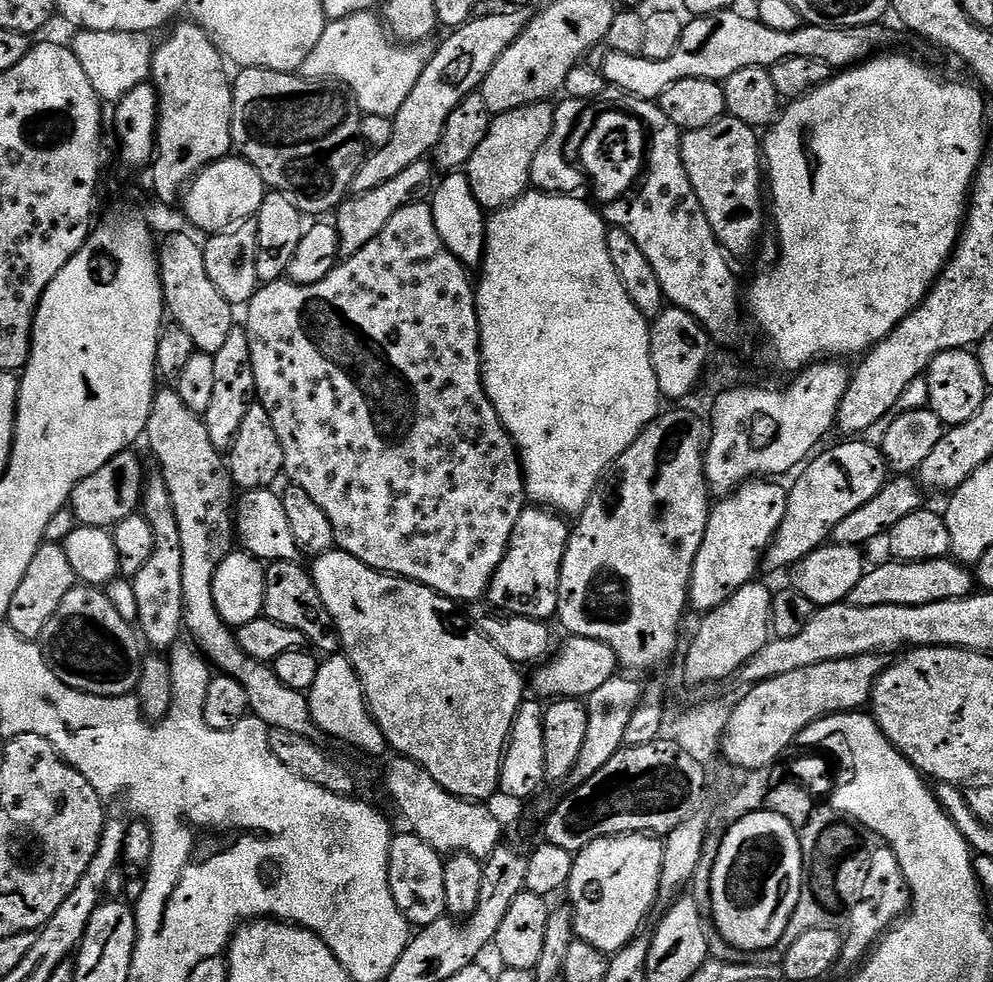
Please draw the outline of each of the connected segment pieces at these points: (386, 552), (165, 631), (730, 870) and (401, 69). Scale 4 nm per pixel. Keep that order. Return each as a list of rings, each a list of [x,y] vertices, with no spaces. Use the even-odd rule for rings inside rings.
[[[431,203],[407,204],[402,210],[398,210],[398,214],[394,214],[394,218],[390,218],[390,222],[386,222],[386,230],[382,230],[374,239],[366,242],[366,246],[362,250],[358,250],[358,254],[341,259],[337,263],[336,269],[330,274],[326,274],[326,278],[322,278],[322,282],[302,286],[301,284],[293,284],[291,280],[285,278],[269,284],[261,284],[256,289],[252,301],[246,305],[245,312],[248,313],[245,314],[244,321],[242,321],[244,333],[248,335],[250,344],[250,362],[254,366],[255,399],[266,410],[266,414],[270,414],[270,422],[274,422],[274,434],[278,434],[278,442],[282,442],[283,475],[289,476],[287,479],[291,483],[306,490],[306,494],[310,494],[310,498],[314,498],[314,502],[322,510],[322,514],[326,514],[326,518],[330,518],[330,526],[334,526],[336,548],[358,558],[358,562],[370,566],[375,572],[387,572],[390,576],[401,576],[404,580],[413,580],[438,594],[442,594],[447,600],[453,602],[461,602],[460,600],[480,602],[485,599],[490,582],[508,549],[510,534],[514,534],[514,526],[526,507],[524,470],[520,466],[516,443],[509,438],[506,426],[502,426],[502,418],[498,418],[498,410],[494,410],[494,406],[484,389],[484,379],[480,369],[480,327],[478,326],[478,310],[476,309],[476,289],[473,277],[471,280],[468,277],[468,272],[469,269],[461,264],[458,258],[454,258],[454,254],[450,254],[446,242],[442,242],[442,234],[438,234],[438,226],[434,226]]]
[[[159,474],[147,477],[146,491],[142,497],[142,515],[146,522],[150,522],[152,553],[150,558],[146,558],[146,566],[142,566],[142,570],[138,570],[138,574],[130,580],[138,606],[136,624],[143,639],[148,639],[156,647],[153,649],[168,650],[181,639],[184,623],[182,538],[178,538],[178,518],[174,518],[170,490],[166,490],[164,477]]]
[[[773,810],[746,814],[729,825],[712,864],[711,923],[730,946],[745,954],[764,952],[779,945],[794,914],[794,906],[798,906],[798,898],[806,890],[806,853],[800,844],[801,833]]]
[[[375,11],[359,12],[346,18],[328,21],[322,30],[322,38],[318,38],[318,43],[314,45],[314,50],[310,50],[306,62],[302,62],[299,75],[306,80],[342,84],[351,92],[352,99],[356,101],[363,115],[378,114],[391,118],[398,114],[398,110],[402,110],[402,102],[406,102],[410,90],[414,90],[418,78],[422,78],[422,70],[426,70],[433,51],[433,45],[428,42],[415,46],[405,46],[397,42]]]

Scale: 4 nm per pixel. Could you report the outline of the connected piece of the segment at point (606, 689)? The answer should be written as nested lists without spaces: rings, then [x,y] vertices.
[[[617,674],[610,678],[610,682],[598,686],[598,690],[594,690],[594,694],[586,698],[586,739],[582,741],[578,762],[574,762],[568,775],[566,784],[569,789],[582,786],[587,780],[594,778],[594,774],[598,774],[598,770],[602,770],[602,766],[606,766],[606,762],[610,762],[610,758],[614,758],[614,754],[618,754],[621,748],[625,747],[626,726],[630,723],[630,718],[634,718],[634,710],[638,708],[642,699],[642,687],[640,688],[636,680],[639,679],[628,674]]]

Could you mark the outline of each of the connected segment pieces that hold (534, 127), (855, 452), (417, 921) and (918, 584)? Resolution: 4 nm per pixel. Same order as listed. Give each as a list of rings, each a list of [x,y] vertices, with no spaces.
[[[548,102],[522,106],[501,116],[493,116],[486,138],[482,138],[478,150],[474,150],[474,158],[470,158],[466,169],[474,198],[478,198],[485,210],[506,208],[529,191],[532,163],[546,138],[550,138],[555,121],[556,113]]]
[[[848,438],[843,442],[845,444],[836,444],[828,449],[825,447],[819,454],[813,455],[795,477],[797,480],[793,482],[792,488],[790,484],[787,489],[786,518],[782,518],[782,526],[778,526],[767,552],[764,553],[762,568],[765,573],[780,572],[783,568],[784,571],[791,570],[798,562],[802,562],[802,558],[806,558],[814,550],[823,548],[831,541],[834,526],[838,526],[838,522],[846,522],[846,518],[850,518],[854,510],[862,510],[862,506],[866,506],[870,498],[878,498],[878,494],[888,483],[890,479],[888,464],[877,445],[867,444],[863,438]]]
[[[410,830],[393,835],[388,855],[388,881],[390,894],[398,906],[398,910],[407,918],[409,925],[417,929],[426,927],[430,922],[445,919],[446,906],[446,874],[444,873],[445,857],[434,850],[422,838],[418,838]]]
[[[951,559],[922,562],[887,562],[877,568],[869,567],[862,582],[850,590],[847,603],[866,606],[926,606],[930,602],[960,600],[974,592],[974,576],[965,565]]]

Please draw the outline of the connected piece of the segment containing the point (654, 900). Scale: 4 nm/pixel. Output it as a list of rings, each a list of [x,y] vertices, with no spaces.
[[[633,834],[631,836],[607,836],[590,842],[580,852],[575,853],[572,873],[566,889],[567,903],[572,909],[572,930],[575,939],[594,946],[605,954],[615,954],[635,936],[641,935],[644,919],[648,911],[658,904],[660,879],[662,878],[662,854],[664,845],[651,834]]]

